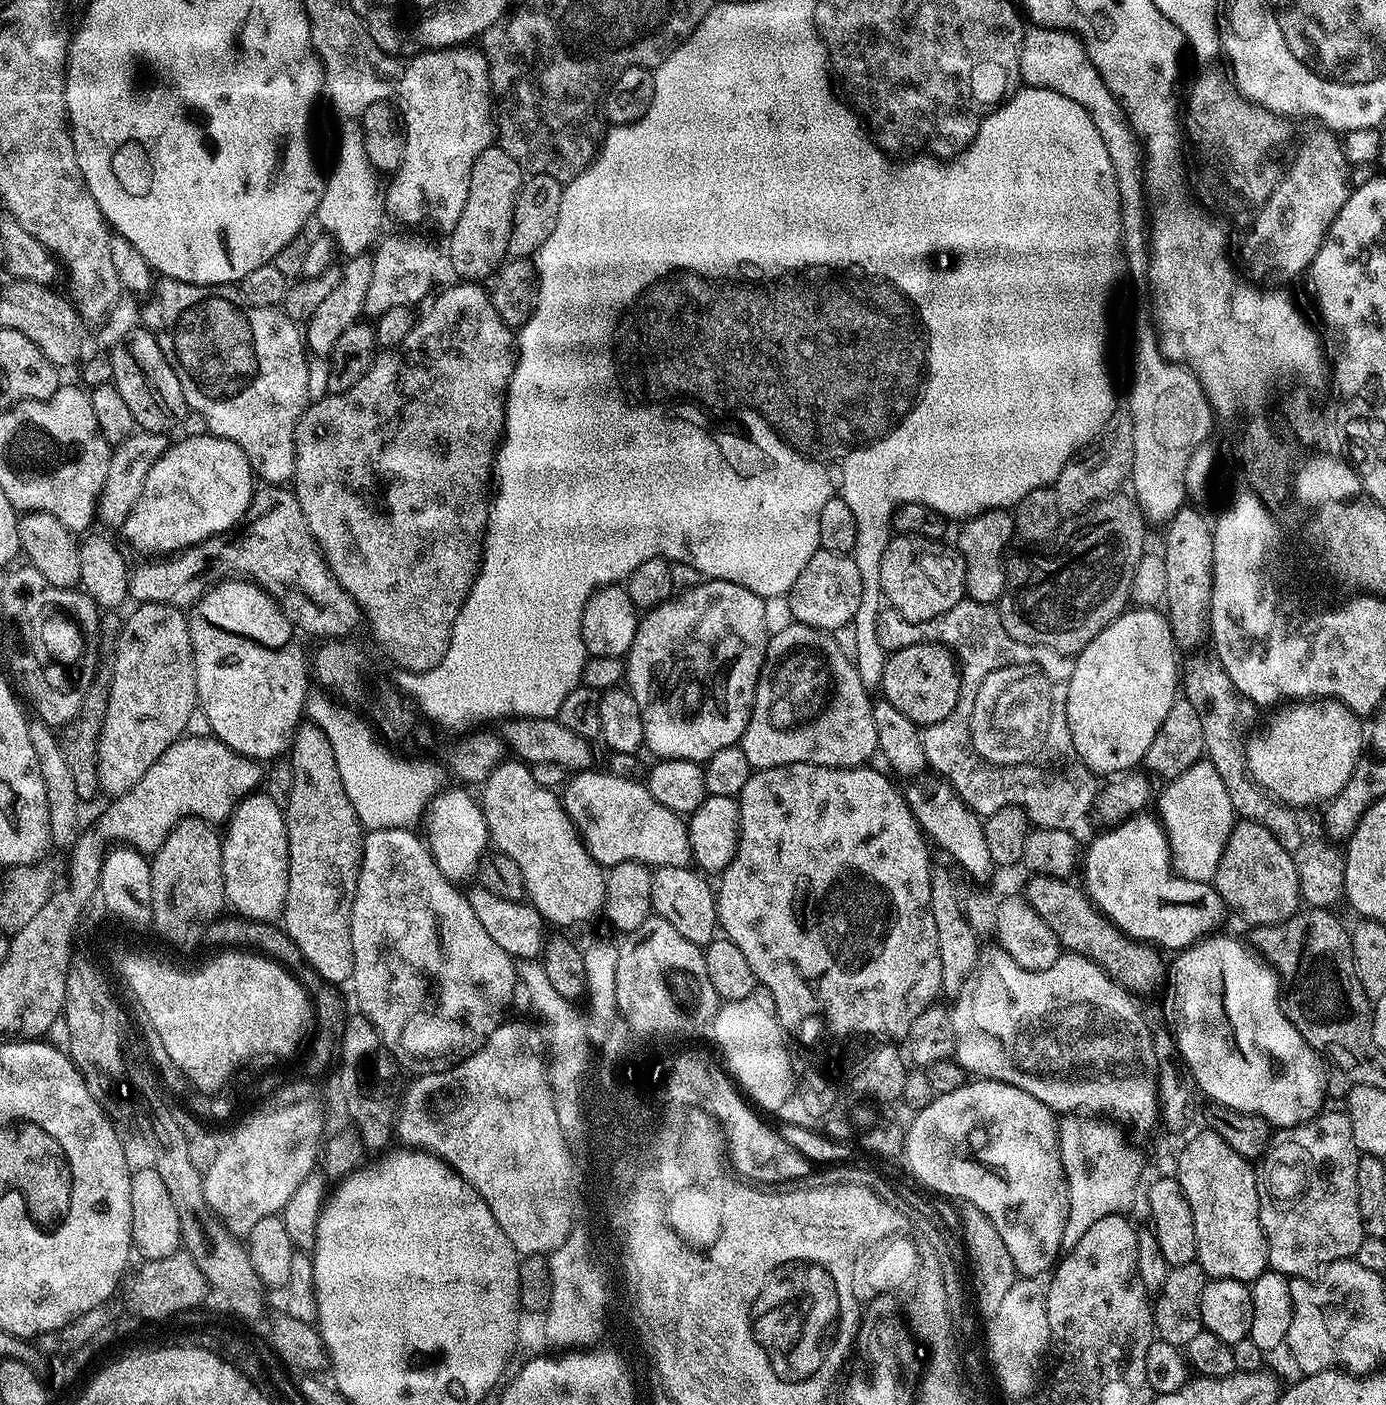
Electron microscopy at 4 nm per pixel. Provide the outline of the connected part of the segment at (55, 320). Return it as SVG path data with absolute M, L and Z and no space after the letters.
M13 279L11 283L11 328L26 334L26 338L30 338L30 342L34 342L34 346L42 350L42 354L51 364L63 366L74 363L75 365L81 359L80 351L84 348L84 336L80 333L82 321L72 302L65 297L63 300L62 297L55 296L51 292L53 290L51 287L42 284L18 279Z

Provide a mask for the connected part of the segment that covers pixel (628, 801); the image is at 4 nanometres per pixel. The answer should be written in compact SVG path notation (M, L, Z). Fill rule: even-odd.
M596 771L575 773L563 785L562 803L586 850L599 864L609 869L618 862L631 860L658 868L686 868L693 863L688 825L681 813L666 810L662 802L654 802L647 783Z

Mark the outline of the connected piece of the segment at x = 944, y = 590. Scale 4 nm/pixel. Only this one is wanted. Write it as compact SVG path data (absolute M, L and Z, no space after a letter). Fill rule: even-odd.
M899 534L893 535L889 539L880 563L880 591L887 607L893 608L895 612L902 614L902 618L906 618L910 622L922 622L946 614L946 610L950 610L950 606L965 599L966 566L964 560L955 547L947 548L946 545L947 543L930 538Z

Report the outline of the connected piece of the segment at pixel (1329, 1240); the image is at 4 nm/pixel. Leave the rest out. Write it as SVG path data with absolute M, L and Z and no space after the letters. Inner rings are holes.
M1329 1110L1321 1111L1319 1116L1315 1116L1312 1120L1307 1120L1305 1124L1296 1124L1292 1128L1282 1128L1273 1131L1272 1138L1268 1142L1268 1148L1263 1156L1259 1157L1258 1163L1255 1165L1260 1221L1262 1222L1264 1237L1268 1243L1268 1267L1271 1271L1281 1272L1282 1275L1289 1278L1308 1278L1327 1268L1329 1264L1333 1264L1339 1260L1353 1259L1358 1250L1358 1246L1362 1246L1362 1242L1366 1235L1366 1229L1364 1229L1364 1227L1366 1227L1366 1221L1360 1216L1358 1206L1357 1177L1358 1164L1362 1153L1356 1148L1354 1130L1350 1130L1350 1118L1348 1117L1347 1111L1328 1111Z

